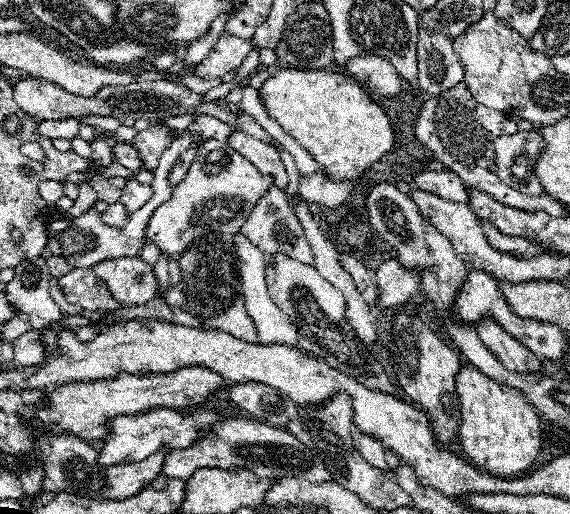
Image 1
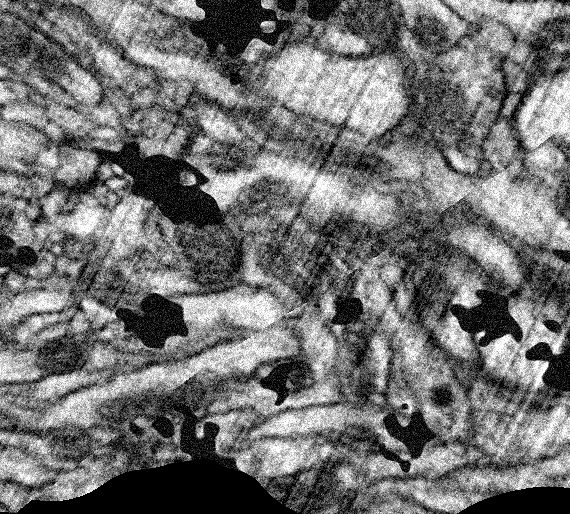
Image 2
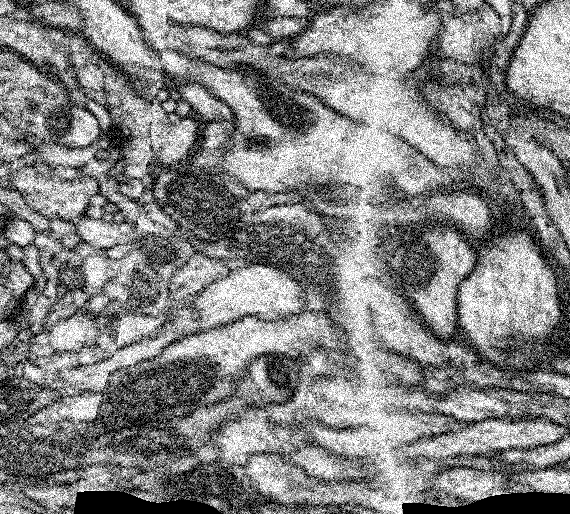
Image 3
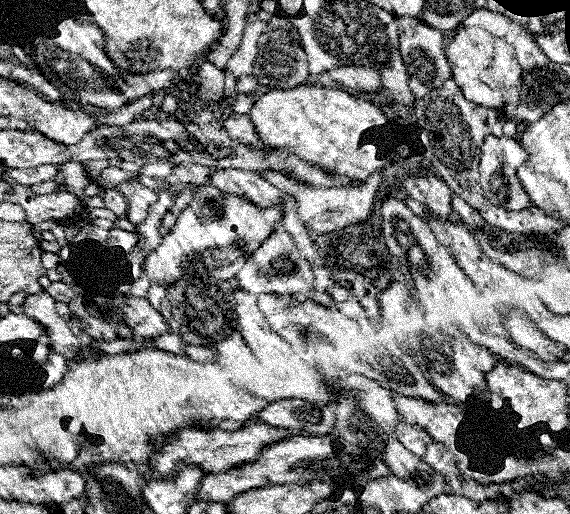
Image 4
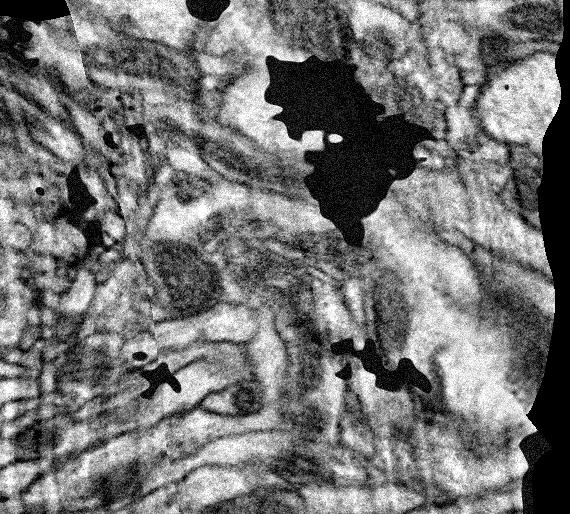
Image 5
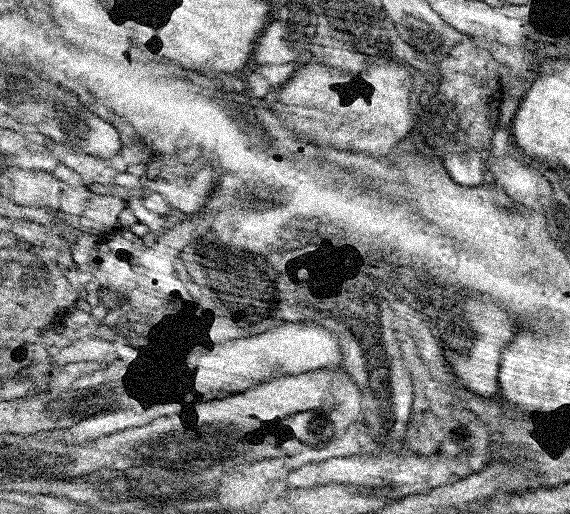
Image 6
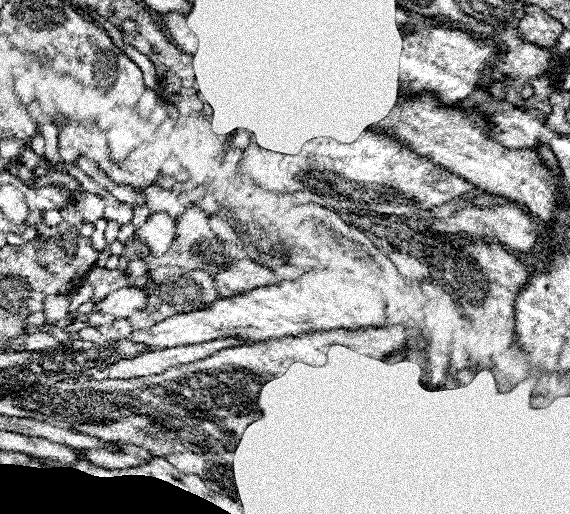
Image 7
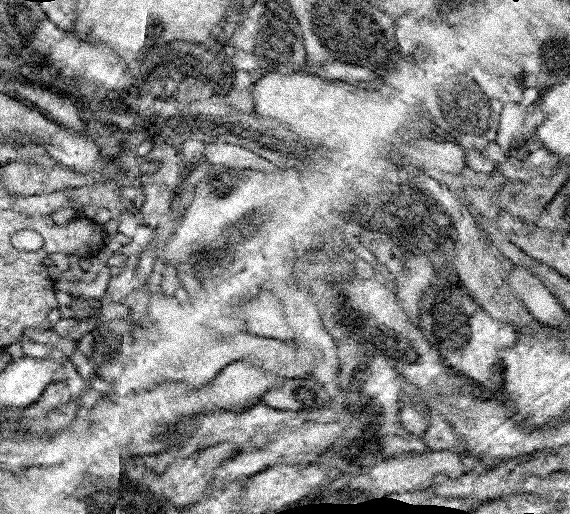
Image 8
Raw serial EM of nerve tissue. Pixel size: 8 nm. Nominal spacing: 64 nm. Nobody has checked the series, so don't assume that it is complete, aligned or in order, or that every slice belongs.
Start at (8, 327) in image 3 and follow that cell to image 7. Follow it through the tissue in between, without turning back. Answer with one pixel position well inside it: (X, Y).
(55, 307)

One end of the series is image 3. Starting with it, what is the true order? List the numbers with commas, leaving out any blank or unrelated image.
3, 7, 6, 2, 5, 8, 4, 1

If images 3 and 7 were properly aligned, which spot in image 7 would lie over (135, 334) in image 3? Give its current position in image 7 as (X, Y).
(188, 336)

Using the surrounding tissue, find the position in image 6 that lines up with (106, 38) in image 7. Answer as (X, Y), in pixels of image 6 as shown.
(75, 102)

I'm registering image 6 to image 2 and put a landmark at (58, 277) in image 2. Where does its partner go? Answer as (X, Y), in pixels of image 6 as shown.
(94, 327)

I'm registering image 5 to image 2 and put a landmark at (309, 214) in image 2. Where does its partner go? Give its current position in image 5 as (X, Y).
(282, 235)

